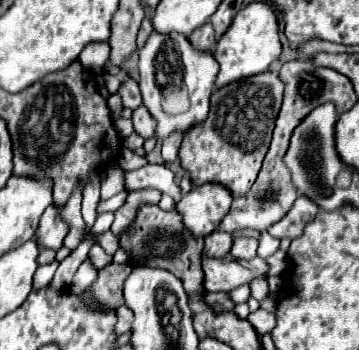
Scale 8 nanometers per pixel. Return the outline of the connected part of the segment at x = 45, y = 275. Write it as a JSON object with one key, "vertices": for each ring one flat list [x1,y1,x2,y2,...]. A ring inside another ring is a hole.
{"vertices":[[53,261,53,263,49,263,49,265,39,267,37,273,35,273,35,279,33,279,33,287,35,287,35,289,41,289,45,283,49,283,49,281,53,279,57,267,59,267,59,261]]}

